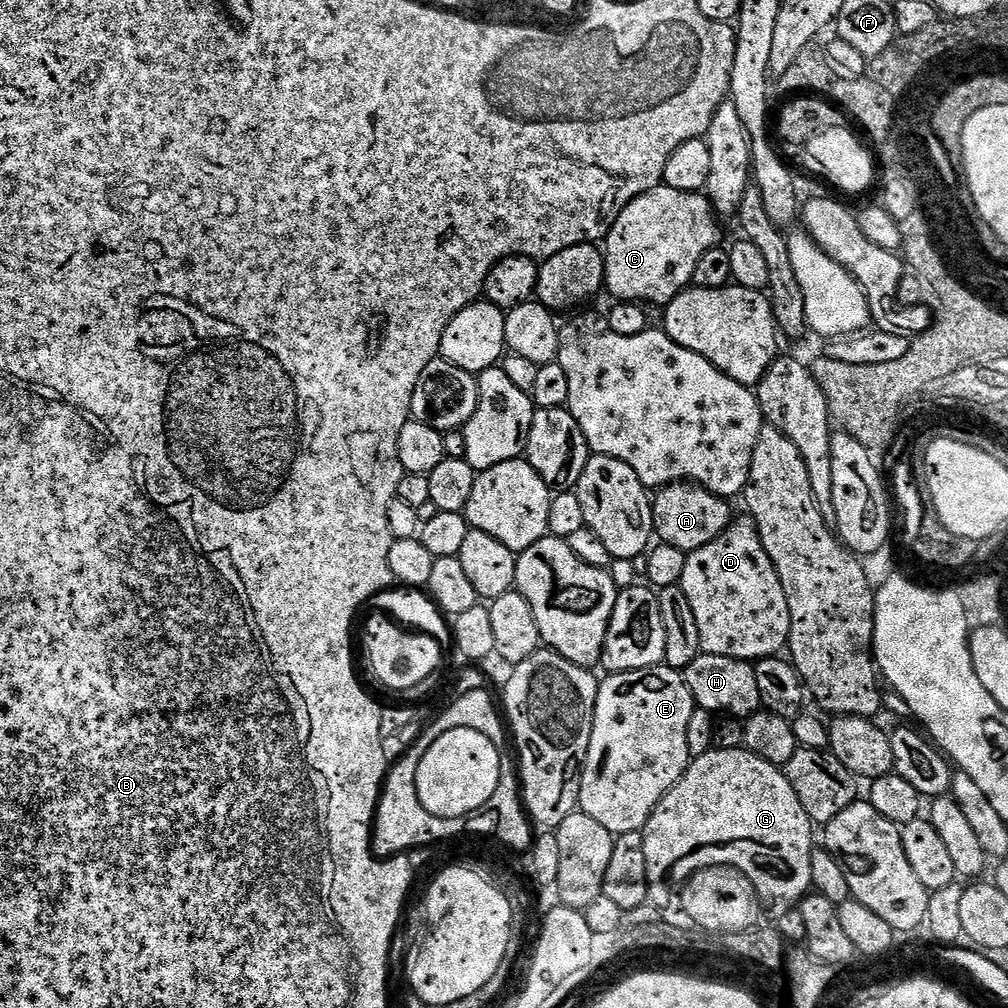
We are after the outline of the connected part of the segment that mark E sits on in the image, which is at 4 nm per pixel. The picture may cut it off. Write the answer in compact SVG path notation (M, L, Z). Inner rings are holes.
M657 666L605 677L598 690L579 811L618 837L643 830L664 795L684 776L690 763L686 730L697 707L688 683L675 668Z

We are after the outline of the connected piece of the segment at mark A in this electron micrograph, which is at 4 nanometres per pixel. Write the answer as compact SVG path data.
M681 482L668 484L655 493L652 502L652 527L659 543L669 544L683 552L693 552L718 538L734 519L727 499L707 492L698 484Z

